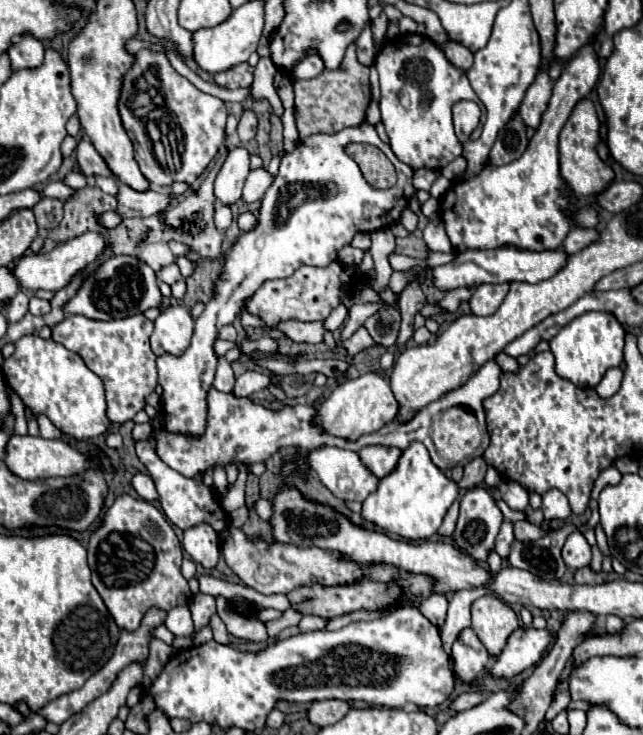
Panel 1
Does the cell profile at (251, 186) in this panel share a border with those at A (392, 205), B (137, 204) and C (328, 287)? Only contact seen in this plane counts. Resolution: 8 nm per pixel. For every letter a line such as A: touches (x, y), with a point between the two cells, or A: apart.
A: touches (267, 189)
B: apart
C: apart

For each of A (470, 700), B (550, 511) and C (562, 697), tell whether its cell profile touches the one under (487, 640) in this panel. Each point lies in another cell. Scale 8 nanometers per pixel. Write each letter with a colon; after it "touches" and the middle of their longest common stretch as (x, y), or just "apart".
A: apart
B: apart
C: apart

